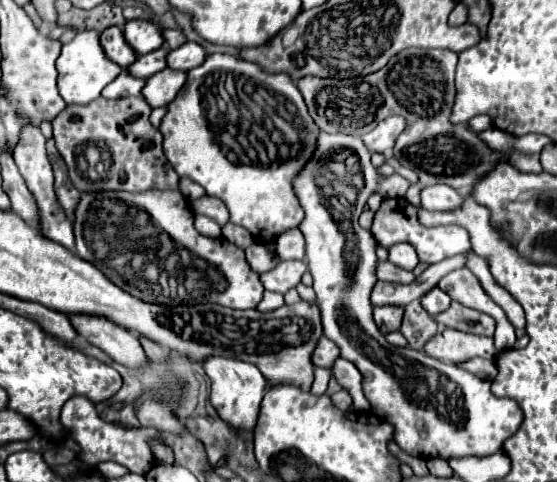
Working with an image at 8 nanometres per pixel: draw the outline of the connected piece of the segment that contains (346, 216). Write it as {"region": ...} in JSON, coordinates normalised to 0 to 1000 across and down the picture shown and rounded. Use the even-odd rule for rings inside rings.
{"region":[[[575,276],[571,313],[564,330],[542,351],[542,363],[528,371],[528,388],[535,396],[535,413],[542,434],[549,438],[549,454],[542,459],[542,488],[549,496],[549,541],[553,562],[564,575],[567,629],[578,645],[582,695],[607,712],[614,741],[643,757],[650,774],[650,811],[664,840],[675,849],[671,857],[697,878],[707,882],[707,915],[722,936],[740,948],[772,952],[772,948],[837,948],[837,944],[880,944],[901,927],[901,919],[930,894],[937,882],[941,857],[923,828],[887,824],[880,811],[880,790],[862,786],[858,778],[808,753],[794,753],[761,728],[747,728],[740,720],[707,720],[700,716],[668,662],[668,629],[664,604],[675,587],[671,579],[671,546],[675,546],[675,496],[664,479],[654,479],[643,467],[643,450],[661,409],[679,400],[686,413],[693,409],[725,409],[736,380],[715,359],[700,367],[686,367],[664,338],[664,313],[639,284],[621,280],[589,280]],[[618,317],[650,317],[650,351],[639,334],[614,330]],[[585,342],[600,342],[600,359],[585,359]]]}

